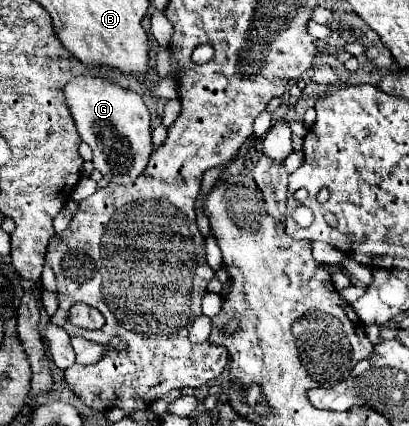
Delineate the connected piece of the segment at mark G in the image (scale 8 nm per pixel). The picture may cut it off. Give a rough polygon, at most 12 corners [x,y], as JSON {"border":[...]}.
{"border":[[75,77],[65,99],[95,169],[127,185],[153,151],[143,97]]}

